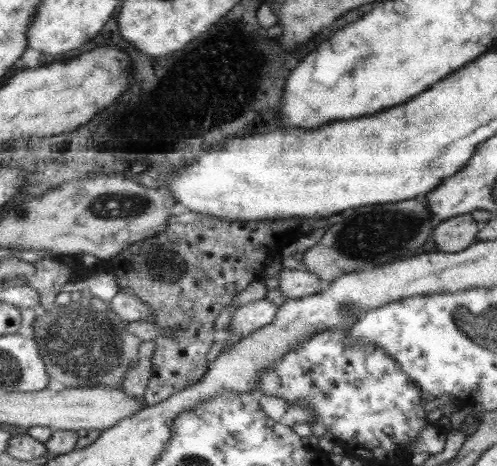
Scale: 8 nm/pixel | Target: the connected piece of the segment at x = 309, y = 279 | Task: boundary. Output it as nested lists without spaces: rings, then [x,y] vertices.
[[[300,267],[293,270],[284,268],[280,276],[280,291],[286,295],[288,300],[318,294],[328,288],[330,284],[322,281],[316,274]]]

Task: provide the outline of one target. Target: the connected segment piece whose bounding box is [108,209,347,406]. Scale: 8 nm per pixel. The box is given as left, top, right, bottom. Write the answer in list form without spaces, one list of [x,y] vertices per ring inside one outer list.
[[[183,209],[168,217],[164,231],[132,244],[119,255],[108,259],[110,270],[116,276],[119,292],[133,294],[140,302],[150,306],[154,318],[149,318],[148,322],[160,329],[171,330],[172,336],[160,335],[153,340],[156,349],[152,354],[152,372],[144,392],[146,406],[166,401],[170,396],[195,386],[201,380],[209,365],[206,354],[214,344],[214,327],[218,316],[252,282],[261,278],[268,260],[281,255],[286,246],[300,240],[300,237],[308,236],[318,228],[327,229],[328,226],[338,224],[346,214],[343,212],[332,216],[294,216],[268,220],[220,220]]]

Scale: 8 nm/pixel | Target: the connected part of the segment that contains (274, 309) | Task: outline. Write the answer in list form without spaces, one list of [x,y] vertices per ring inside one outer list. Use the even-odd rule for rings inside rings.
[[[264,298],[241,306],[232,317],[229,332],[248,336],[257,329],[271,324],[277,316],[279,306]]]

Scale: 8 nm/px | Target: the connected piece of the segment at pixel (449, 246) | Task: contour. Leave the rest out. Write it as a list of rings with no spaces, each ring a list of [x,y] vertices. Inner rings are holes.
[[[471,213],[453,216],[441,221],[434,229],[436,247],[445,252],[461,252],[475,243],[476,234],[481,229]]]

